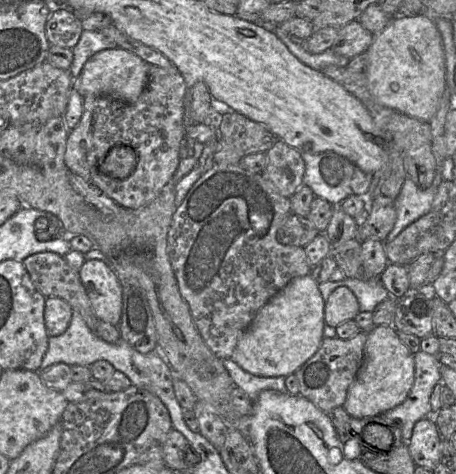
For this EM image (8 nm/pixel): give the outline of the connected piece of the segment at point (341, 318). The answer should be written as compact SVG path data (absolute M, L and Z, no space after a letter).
M346 287L334 290L325 303L325 324L336 328L348 320L354 320L360 313L355 295Z

